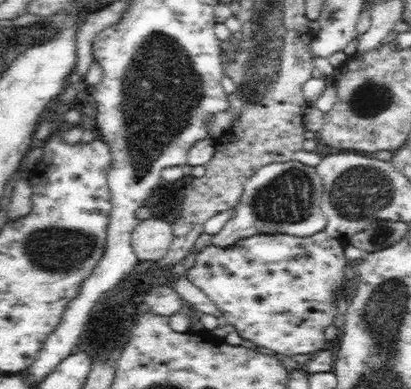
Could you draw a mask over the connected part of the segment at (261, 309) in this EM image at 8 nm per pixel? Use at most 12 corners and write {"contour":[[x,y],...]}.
{"contour":[[257,234],[185,276],[242,338],[325,349],[344,243]]}

